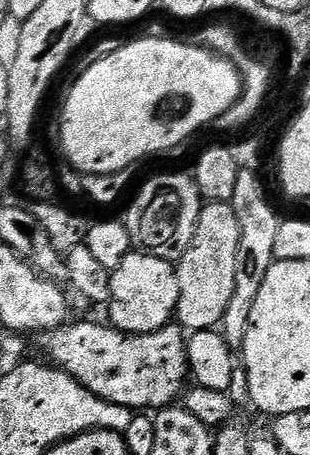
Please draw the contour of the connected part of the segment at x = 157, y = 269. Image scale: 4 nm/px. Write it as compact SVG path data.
M132 252L110 276L109 321L123 334L150 334L171 325L178 309L178 272L171 263L151 254Z

